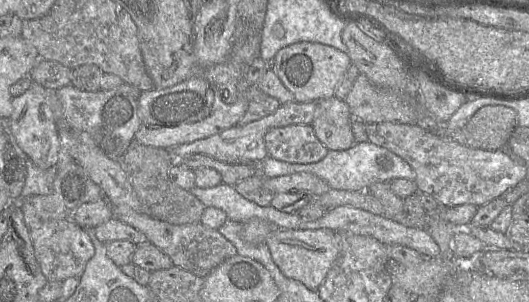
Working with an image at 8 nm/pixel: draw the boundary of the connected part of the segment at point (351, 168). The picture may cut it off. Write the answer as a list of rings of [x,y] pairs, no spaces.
[[[370,141],[355,143],[347,150],[328,150],[327,155],[322,160],[310,164],[288,163],[270,156],[261,162],[253,162],[253,164],[258,166],[259,173],[265,178],[307,172],[326,181],[333,190],[366,191],[371,184],[376,182],[390,182],[397,178],[416,180],[415,171],[405,160]]]

